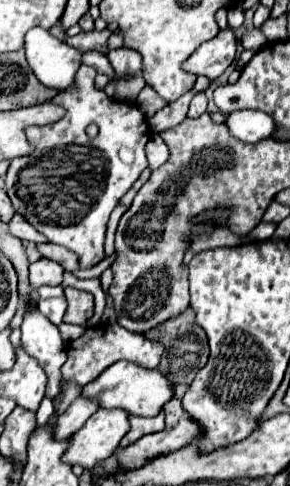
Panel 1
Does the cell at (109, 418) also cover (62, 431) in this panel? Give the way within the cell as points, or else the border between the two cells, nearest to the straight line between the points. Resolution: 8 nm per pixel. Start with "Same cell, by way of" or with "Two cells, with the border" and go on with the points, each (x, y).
Two cells, with the border (72, 436), (100, 408)

